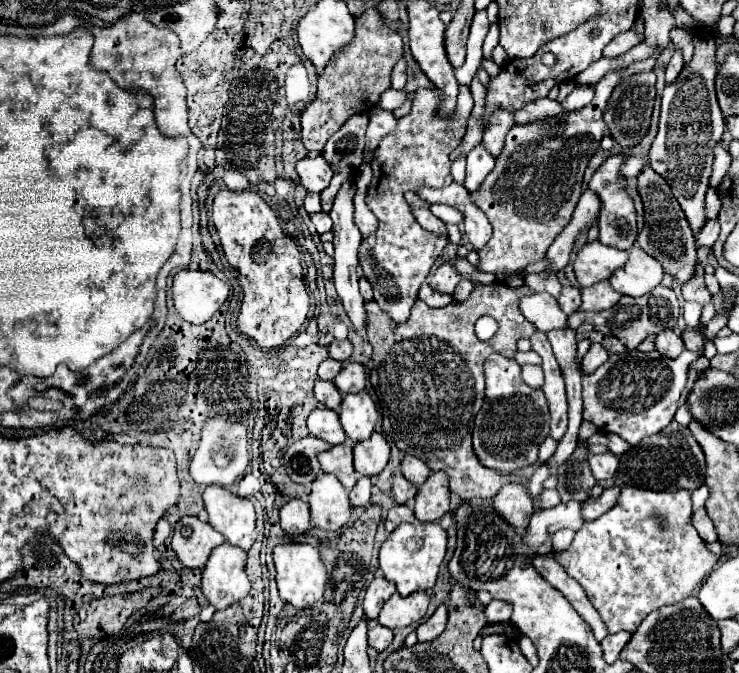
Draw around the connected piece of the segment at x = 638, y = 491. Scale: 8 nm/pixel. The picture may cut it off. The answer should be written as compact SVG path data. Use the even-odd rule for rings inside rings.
M622 486L618 502L612 510L600 516L594 522L584 522L584 526L576 532L572 540L572 548L568 552L556 552L558 564L580 582L588 600L604 618L610 632L636 632L640 622L654 610L680 602L682 598L690 596L692 590L712 572L718 564L718 556L714 556L696 530L688 524L692 514L692 496L690 492L676 490L676 492L652 492L634 486ZM656 512L664 516L664 526L658 528Z

